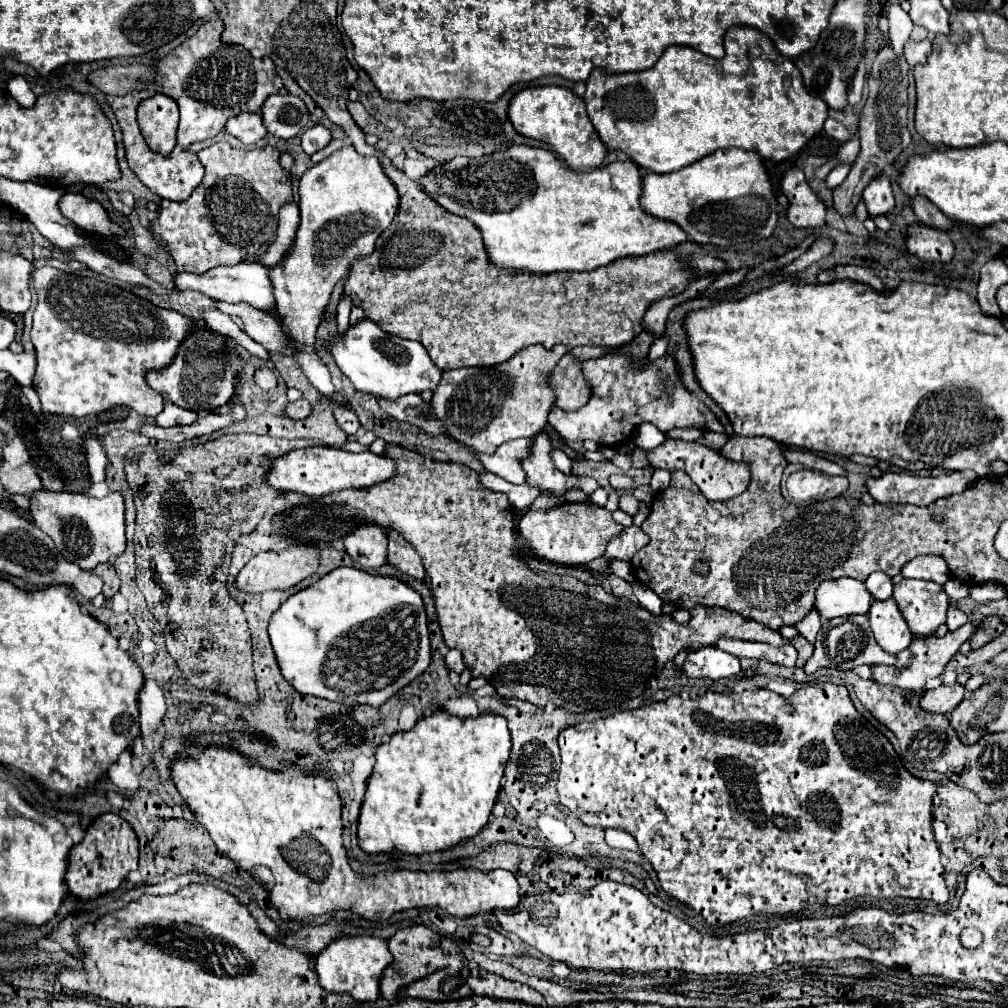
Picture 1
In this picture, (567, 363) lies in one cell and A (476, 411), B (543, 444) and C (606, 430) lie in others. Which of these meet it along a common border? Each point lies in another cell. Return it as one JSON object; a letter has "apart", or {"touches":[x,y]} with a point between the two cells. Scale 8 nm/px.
{"A":{"touches":[553,369]},"B":"apart","C":{"touches":[588,398]}}

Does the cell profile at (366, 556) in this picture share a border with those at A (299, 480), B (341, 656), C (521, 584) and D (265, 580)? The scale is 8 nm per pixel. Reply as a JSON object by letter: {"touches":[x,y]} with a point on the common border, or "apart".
{"A":"apart","B":{"touches":[364,570]},"C":{"touches":[366,523]},"D":"apart"}

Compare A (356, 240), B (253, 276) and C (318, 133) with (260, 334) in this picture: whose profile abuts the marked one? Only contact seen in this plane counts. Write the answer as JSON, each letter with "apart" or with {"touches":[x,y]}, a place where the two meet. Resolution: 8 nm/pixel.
{"A":{"touches":[286,335]},"B":{"touches":[248,303]},"C":"apart"}

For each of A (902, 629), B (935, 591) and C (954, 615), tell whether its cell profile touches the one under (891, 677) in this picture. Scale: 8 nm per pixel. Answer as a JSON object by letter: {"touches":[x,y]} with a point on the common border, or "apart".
{"A":{"touches":[907,647]},"B":{"touches":[923,635]},"C":{"touches":[959,627]}}

